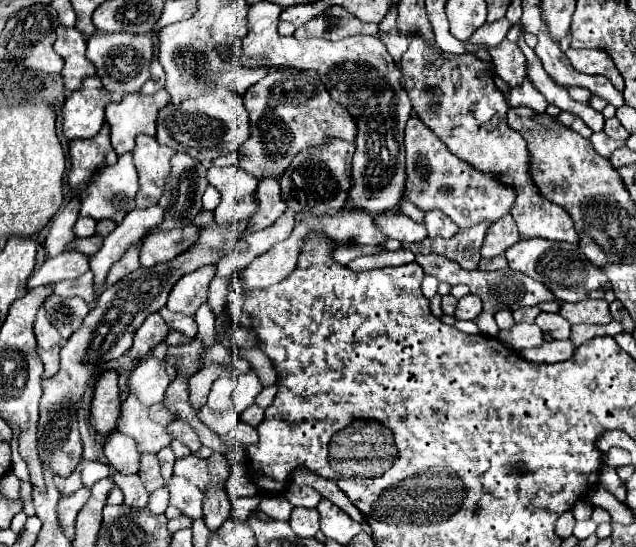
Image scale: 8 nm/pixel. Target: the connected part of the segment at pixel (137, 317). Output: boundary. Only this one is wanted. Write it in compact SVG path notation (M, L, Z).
M247 221L233 223L233 225L209 225L201 229L199 241L185 253L181 253L177 259L169 263L155 265L151 269L139 267L137 271L125 275L125 279L117 281L115 285L107 287L99 297L95 307L85 317L83 325L67 339L65 347L61 349L61 369L51 379L43 379L43 397L39 405L39 437L37 437L37 449L39 457L45 467L49 467L55 475L67 477L73 473L73 469L81 461L83 445L77 429L77 401L83 397L87 381L97 375L95 369L101 369L105 361L111 361L115 357L121 357L125 351L129 351L133 343L133 331L141 327L147 315L159 311L167 303L167 295L173 289L173 285L189 271L195 271L203 265L215 265L225 253L233 249L245 249L245 235Z

